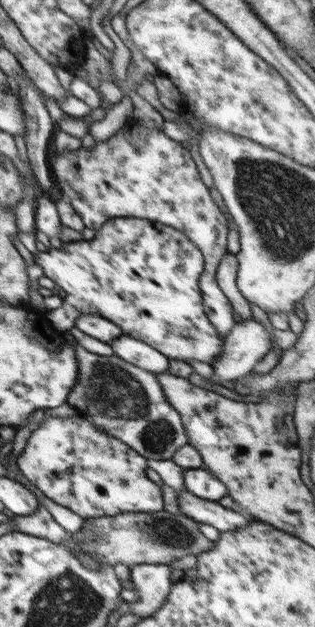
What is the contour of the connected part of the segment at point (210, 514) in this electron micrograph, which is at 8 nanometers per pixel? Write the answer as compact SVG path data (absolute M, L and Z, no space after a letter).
M184 490L177 496L179 510L183 518L202 524L214 526L220 533L236 530L250 523L250 518L232 509L220 505L216 501L206 500Z

